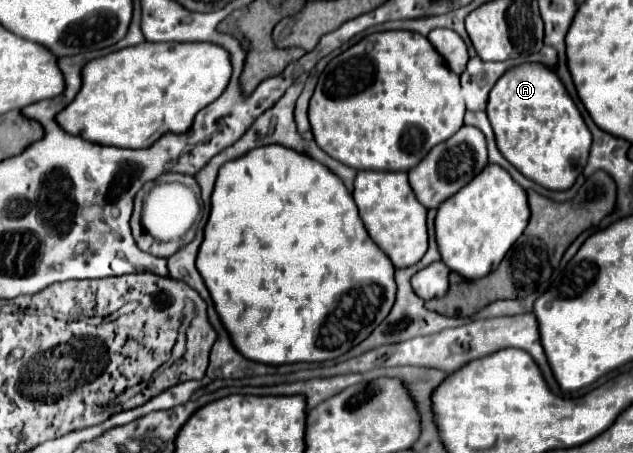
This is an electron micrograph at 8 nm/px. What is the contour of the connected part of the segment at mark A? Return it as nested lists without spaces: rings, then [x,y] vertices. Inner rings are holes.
[[[541,62],[509,68],[493,86],[487,104],[501,154],[529,180],[549,190],[567,190],[583,172],[591,148],[591,132],[561,78]]]

